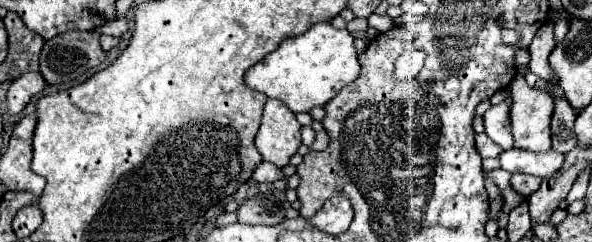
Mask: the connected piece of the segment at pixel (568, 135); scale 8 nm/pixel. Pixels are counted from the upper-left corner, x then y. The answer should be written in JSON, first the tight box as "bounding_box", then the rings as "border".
{"bounding_box":[552,98,576,152],"border":[[[566,98],[554,100],[554,114],[552,114],[552,148],[556,152],[570,152],[576,148],[576,134],[574,134],[574,120],[576,114]]]}

